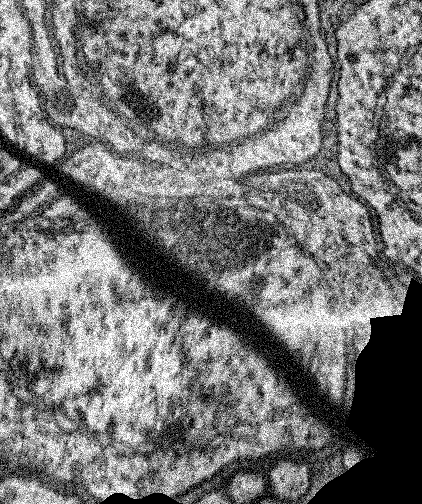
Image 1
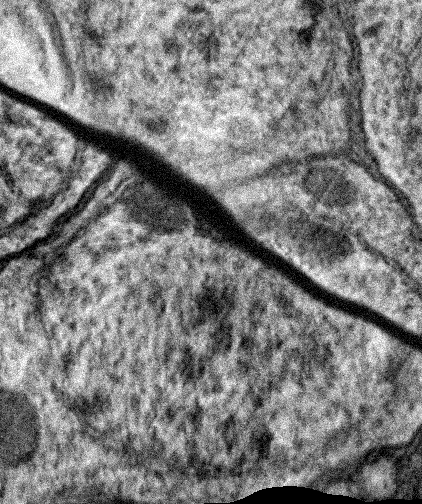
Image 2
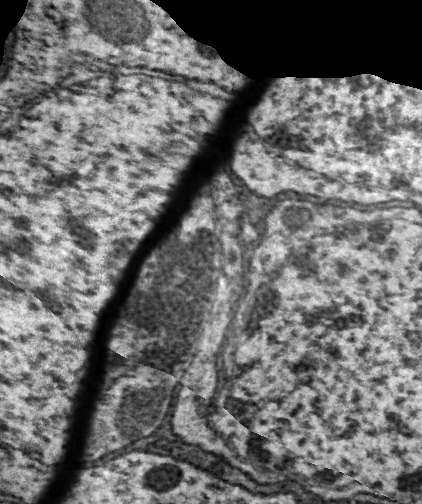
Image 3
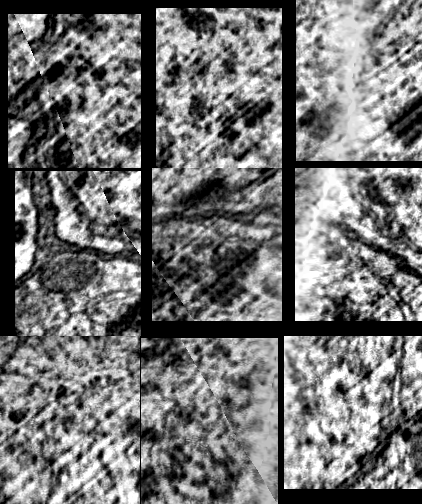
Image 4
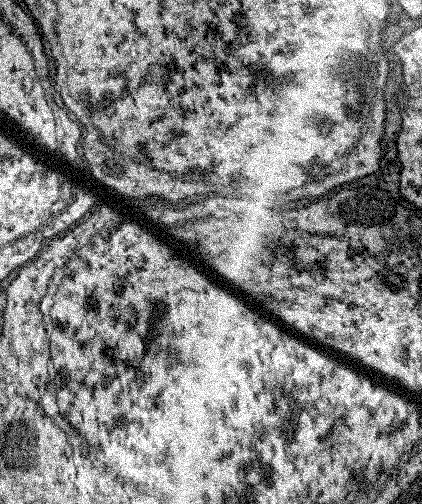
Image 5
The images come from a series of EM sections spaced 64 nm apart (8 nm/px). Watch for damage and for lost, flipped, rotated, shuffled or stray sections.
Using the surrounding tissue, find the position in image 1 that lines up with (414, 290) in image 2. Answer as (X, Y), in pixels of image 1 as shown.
(338, 295)

